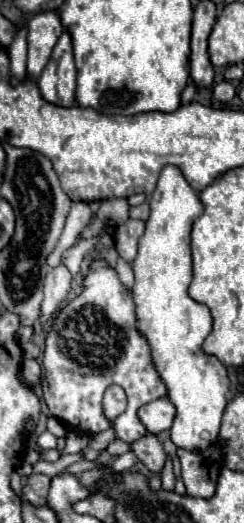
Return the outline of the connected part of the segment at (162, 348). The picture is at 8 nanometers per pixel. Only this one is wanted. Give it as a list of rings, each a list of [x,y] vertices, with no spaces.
[[[166,165],[158,177],[156,189],[150,195],[150,219],[146,221],[146,233],[142,235],[138,243],[138,255],[132,263],[134,269],[134,289],[132,297],[136,303],[136,317],[138,317],[138,329],[144,333],[152,347],[154,365],[158,369],[160,379],[168,387],[168,399],[176,407],[176,419],[172,423],[172,441],[176,447],[186,451],[206,451],[210,445],[218,439],[220,421],[224,415],[224,409],[228,405],[228,373],[226,367],[216,359],[208,357],[202,351],[202,341],[208,337],[212,329],[212,317],[208,307],[192,301],[188,297],[188,285],[192,281],[192,257],[190,257],[190,231],[192,223],[204,213],[204,205],[198,197],[198,193],[190,187],[184,173],[176,165]]]

